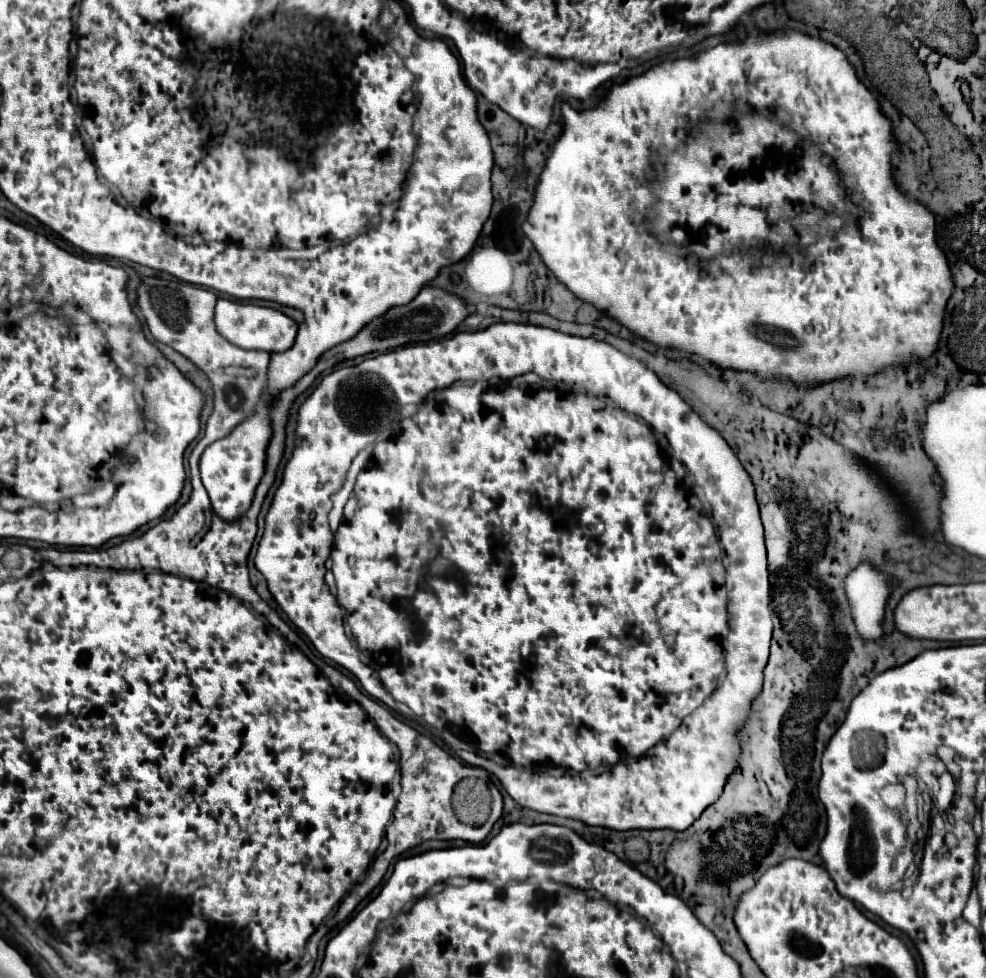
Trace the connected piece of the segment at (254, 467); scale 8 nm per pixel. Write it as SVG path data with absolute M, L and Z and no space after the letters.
M262 403L256 407L254 415L250 415L244 423L240 423L230 437L224 437L212 443L200 457L200 477L210 495L212 509L222 519L240 517L252 503L256 485L264 473L266 447L270 441L270 415L268 407Z

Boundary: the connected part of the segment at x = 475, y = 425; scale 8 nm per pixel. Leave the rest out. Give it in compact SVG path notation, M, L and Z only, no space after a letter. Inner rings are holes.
M496 323L496 325L490 325L490 327L488 327L488 329L482 329L482 331L474 331L474 333L454 333L454 335L450 335L450 337L444 337L444 339L440 339L440 341L436 341L436 343L428 343L428 345L406 345L406 347L400 347L400 349L394 349L394 351L388 351L388 353L380 353L380 355L376 355L376 357L372 357L372 359L366 359L366 361L362 361L362 363L360 363L360 365L354 365L354 367L344 367L344 369L340 369L340 371L334 371L334 373L330 373L330 375L326 375L326 377L324 377L324 379L322 379L322 381L320 381L320 385L318 385L318 387L316 387L316 389L314 389L314 393L312 393L312 395L310 395L310 397L308 397L308 399L306 399L306 401L304 401L304 403L302 403L302 405L300 405L300 409L298 409L298 419L296 419L296 445L294 445L294 453L292 453L292 457L290 457L290 459L288 459L288 461L286 461L286 465L284 465L284 475L282 475L282 483L280 483L280 487L278 487L278 489L276 489L276 493L274 493L274 499L272 499L272 505L270 505L270 509L268 509L268 513L266 513L266 529L264 529L264 535L262 535L262 539L260 539L260 545L258 545L258 551L256 551L256 559L254 559L254 563L256 563L256 569L258 569L258 571L260 571L260 573L262 573L262 575L264 575L264 577L266 577L266 583L268 583L268 589L270 589L270 593L272 593L272 597L274 597L274 599L276 599L276 603L278 603L278 605L280 605L280 607L282 607L282 611L284 611L284 613L286 613L286 617L288 617L288 619L290 619L290 621L292 621L292 623L294 623L294 625L296 625L296 627L298 627L298 629L300 629L300 631L302 631L302 633L304 633L304 635L306 635L306 637L308 637L308 639L310 639L310 641L312 641L312 645L314 645L314 647L316 647L316 649L318 649L318 653L320 653L320 655L324 655L324 657L326 657L326 659L330 659L330 661L334 661L334 663L336 663L336 665L340 665L340 667L344 667L344 669L348 669L348 671L350 671L350 673L352 673L352 675L354 675L354 677L356 677L356 679L358 679L358 683L360 683L360 685L362 685L362 687L364 687L364 691L366 691L366 693L370 693L370 695L372 695L372 697L374 697L374 699L380 699L380 701L382 701L382 703L384 703L384 705L388 705L388 707L390 707L390 709L398 709L398 705L396 705L396 703L394 703L394 699L396 699L396 701L398 701L398 703L404 703L404 705L408 705L408 707L410 707L410 709L412 709L412 711L414 711L414 713L416 713L416 715L418 715L418 717L422 717L422 719L424 719L424 721L426 721L426 723L428 723L428 725L432 725L432 727L435 727L435 728L440 728L440 729L446 729L446 731L438 731L438 737L440 737L440 739L442 739L442 741L444 741L444 743L446 743L446 745L448 745L448 747L450 747L450 749L452 749L452 751L454 751L454 753L456 753L456 755L458 755L458 757L460 757L460 759L462 759L462 761L466 761L466 763L468 763L468 765L474 765L474 767L482 767L482 769L486 769L486 771L488 771L488 773L492 773L492 775L496 775L496 777L498 777L498 779L500 779L500 783L502 783L502 785L504 785L504 789L506 789L506 791L508 791L508 795L510 795L510 797L512 797L512 799L514 799L514 801L516 801L516 803L518 803L518 805L522 805L522 807L526 807L526 809L532 809L532 811L540 811L540 813L550 813L550 815L558 815L558 817L570 817L570 819L578 819L578 821L584 821L584 823L586 823L586 825L600 825L600 827L610 827L610 829L616 829L616 831L626 831L626 829L674 829L674 831L682 831L682 829L688 829L688 827L690 827L690 825L692 825L692 823L694 823L694 821L696 821L696 819L698 819L698 817L700 817L700 815L702 815L702 811L704 811L704 809L706 809L706 807L708 807L708 805L710 805L710 803L714 803L714 801L716 801L716 799L718 799L718 797L720 797L720 793L722 793L722 787L724 787L724 783L726 783L726 775L730 775L730 771L734 771L734 769L736 769L736 761L738 761L738 753L740 753L740 745L738 745L738 737L736 737L736 729L738 729L738 727L742 727L742 723L744 723L744 719L746 719L746 717L748 717L748 713L750 713L750 699L754 699L754 697L756 697L756 695L758 695L758 693L760 693L760 691L762 691L762 669L764 669L764 667L766 667L766 663L768 663L768 647L770 647L770 639L772 639L772 617L770 617L770 605L768 605L768 603L770 603L770 583L768 583L768 569L766 569L766 547L764 547L764 531L762 531L762 523L760 523L760 513L758 513L758 503L756 503L756 497L754 497L754 485L752 485L752 481L750 481L750 477L748 477L748 475L746 475L746 471L744 471L744 467L742 467L742 465L740 465L740 461L738 461L738 459L736 459L736 455L734 455L734 451L732 451L732 449L730 449L730 447L728 447L728 443L726 443L726 441L724 441L724 439L722 439L722 437L720 437L720 435L718 435L718 433L716 433L716 431L714 431L714 429L710 429L710 427L708 427L708 425L706 425L706 423L704 423L704 421L702 421L702 419L700 419L700 417L698 417L698 415L696 415L696 413L694 413L694 411L692 411L692 409L690 409L690 407L688 407L688 405L686 405L686 403L684 403L684 401L682 401L682 399L680 399L680 395L678 395L678 393L676 393L676 391L672 391L672 389L668 389L668 387L666 387L666 385L664 385L664 383L662 383L662 381L660 381L660 379L658 379L658 377L656 377L656 373L654 373L654 371L650 371L650 369L648 369L648 367L644 367L644 365L642 365L642 363L640 363L640 361L638 361L638 359L634 359L634 357L630 357L630 355L626 355L626 353L622 353L622 351L618 351L618 349L616 349L616 347L612 347L612 345L608 345L608 343L602 343L602 341L596 341L596 339L582 339L582 337L572 337L572 335L566 335L566 333L560 333L560 331L554 331L554 329L546 329L546 327L538 327L538 325L522 325L522 323ZM350 389L378 389L378 407L376 407L376 401L374 401L374 397L372 397L372 393L370 393L370 391L350 391ZM420 403L422 403L422 405L424 405L424 407L420 407L420 409L418 409L418 413L416 413L416 415L412 415L412 417L410 417L410 419L412 419L412 421L414 421L414 423L404 423L404 421L402 421L402 433L400 433L400 435L398 435L398 437L396 437L396 439L392 439L392 441L384 441L384 443L382 443L382 445L378 445L378 449L376 449L376 453L374 453L374 457L372 457L372 459L370 459L370 453L369 453L369 452L362 452L362 451L367 451L367 450L368 450L368 451L369 451L369 450L371 450L371 451L372 451L372 454L373 454L373 450L374 450L374 447L375 447L375 443L376 443L376 440L377 440L377 437L378 437L378 433L380 433L380 431L382 431L382 427L384 427L384 425L386 425L386 423L390 423L390 421L394 421L394 419L396 419L396 417L400 417L400 409L402 409L402 407L404 407L404 405L420 405ZM358 453L359 453L359 454L363 454L363 455L364 455L364 457L365 457L365 462L368 462L368 465L366 465L366 467L364 467L364 471L362 471L362 473L360 473L360 471L361 471L361 470L362 470L362 469L363 469L363 461L362 461L362 459L361 459L361 458L360 458L360 459L359 459L359 458L357 458L357 461L356 461L356 460L355 460L355 463L354 463L354 462L353 462L353 466L351 466L351 464L350 464L350 461L352 461L352 459L354 459L354 455L358 455ZM684 471L686 471L686 475L690 475L690 477L692 477L692 479L694 479L694 481L696 481L696 485L698 485L698 487L700 487L700 489L702 489L702 491L704 491L704 495L706 495L706 501L708 501L708 503L710 503L710 509L712 509L712 517L714 517L714 525L716 525L716 527L714 527L714 525L712 525L712 523L710 523L710 519L708 519L708 517L706 517L706 515L704 515L704 509L702 509L702 503L700 503L700 501L698 501L698 497L696 497L696 495L694 495L694 493L692 493L692 489L690 489L690 485L688 485L688 483L686 483L686 475L684 475ZM312 511L314 511L314 513L316 513L316 517L314 517L314 519L312 519L312 517L310 517L310 513L312 513ZM331 551L332 551L332 563L334 563L334 565L332 565L332 571L334 571L334 577L336 577L336 587L338 587L338 601L336 601L336 597L335 597L335 596L334 596L334 595L333 595L333 594L332 594L332 591L330 591L330 587L328 587L328 585L326 585L326 581L324 581L324 573L326 573L326 567L324 567L324 563L326 563L326 561L327 561L327 559L328 559L328 558L329 558L329 556L330 556L330 554L331 554ZM338 602L339 602L339 604L340 604L340 606L341 606L341 607L342 607L342 608L344 608L344 609L345 609L345 611L348 611L348 625L350 625L350 629L352 629L352 633L354 633L354 639L356 639L356 641L358 641L358 649L360 649L360 651L362 651L362 653L363 653L363 654L364 654L364 655L366 655L366 656L367 656L367 657L368 657L368 659L369 659L369 660L370 660L370 662L371 662L371 663L372 663L372 664L374 664L374 665L377 665L377 666L378 666L378 675L380 675L380 681L382 681L382 683L384 683L384 687L386 687L386 689L388 689L388 691L390 691L390 693L392 693L392 695L390 695L390 693L388 693L388 691L386 691L386 689L384 689L384 687L382 687L382 683L378 683L378 679L374 679L374 671L370 671L370 667L366 667L366 665L364 665L364 663L362 663L362 661L360 661L360 653L358 653L358 651L354 651L354 645L352 645L352 643L350 643L350 639L348 639L348 637L346 637L346 631L344 631L344 619L342 619L342 609L340 609L340 607L338 607ZM430 619L432 619L432 621L434 621L434 625L438 625L438 627L436 627L436 629L440 629L440 631L430 631L430 627L422 627L422 625L426 625L426 623L430 623Z

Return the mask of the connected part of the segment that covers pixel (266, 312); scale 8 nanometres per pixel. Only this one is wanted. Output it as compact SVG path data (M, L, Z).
M218 299L216 309L214 309L214 325L218 333L226 341L230 341L236 347L242 349L258 349L258 351L268 351L268 353L282 353L288 351L294 345L298 325L284 313L270 309L270 307L260 307L252 303L238 303L230 299Z

